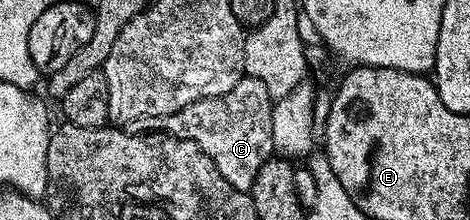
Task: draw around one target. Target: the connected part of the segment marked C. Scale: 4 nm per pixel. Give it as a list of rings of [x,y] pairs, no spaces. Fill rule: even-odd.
[[[244,76],[237,84],[233,84],[233,88],[229,88],[229,92],[225,92],[221,96],[197,100],[169,116],[145,116],[141,120],[133,120],[126,123],[125,129],[129,134],[166,132],[178,138],[193,140],[193,144],[197,144],[197,148],[201,152],[205,152],[205,156],[209,156],[209,160],[213,160],[213,164],[217,164],[217,172],[221,172],[221,176],[225,176],[225,180],[229,180],[229,184],[233,184],[233,188],[249,192],[253,188],[253,180],[257,180],[257,172],[261,169],[261,164],[265,164],[265,160],[272,157],[273,151],[276,149],[273,144],[272,109],[273,100],[269,96],[269,88],[265,88],[265,84],[261,84],[261,80]]]

